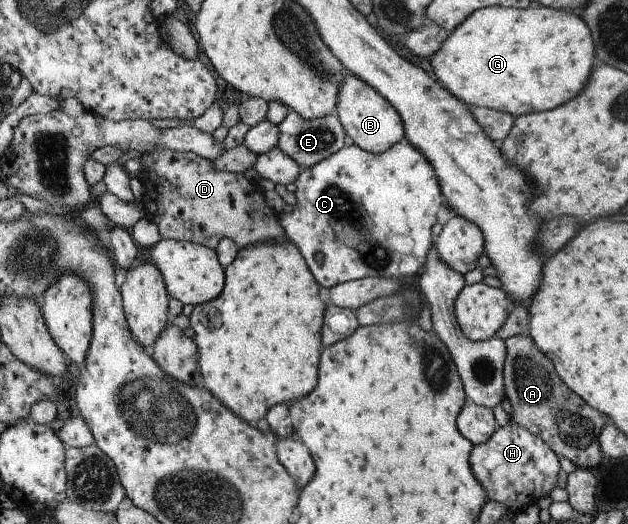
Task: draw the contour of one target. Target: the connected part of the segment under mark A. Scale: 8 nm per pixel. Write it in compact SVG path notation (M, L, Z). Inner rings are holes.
M529 335L513 336L504 342L504 388L512 407L511 421L541 438L559 457L567 457L577 468L597 467L604 457L598 439L610 417L591 407L562 382L553 362Z

